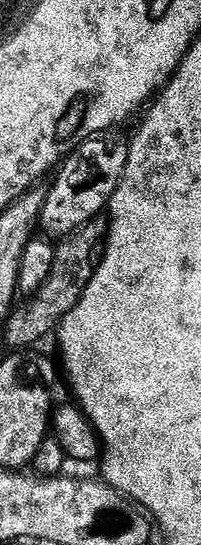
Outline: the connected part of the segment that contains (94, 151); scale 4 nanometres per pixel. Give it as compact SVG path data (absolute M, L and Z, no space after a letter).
M108 138L89 139L77 148L62 163L56 176L52 179L53 187L48 187L45 195L45 203L41 209L40 229L49 230L48 237L53 240L64 240L77 231L82 230L91 220L102 217L106 213L107 207L113 193L119 188L121 179L125 175L126 162L129 159L128 145L119 142L111 142Z

